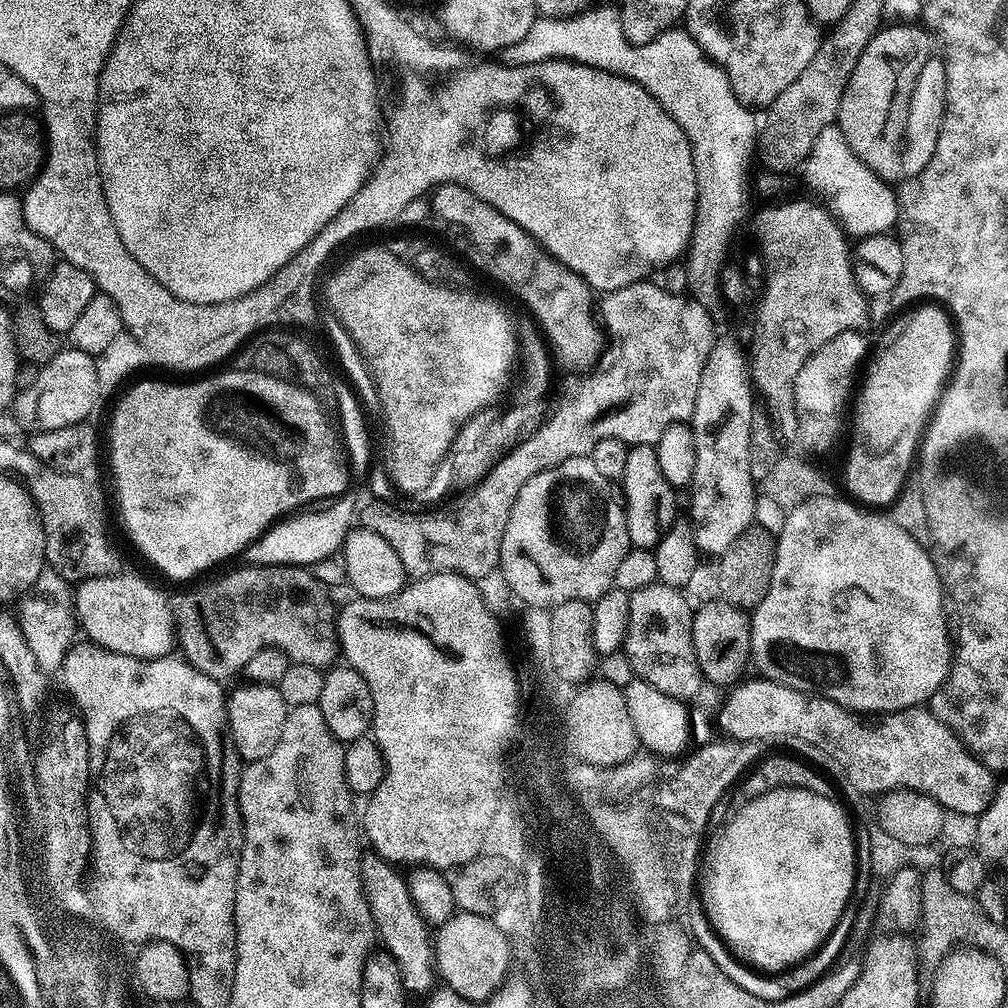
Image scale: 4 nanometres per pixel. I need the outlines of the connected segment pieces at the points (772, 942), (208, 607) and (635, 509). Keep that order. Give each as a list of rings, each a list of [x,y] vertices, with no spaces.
[[[779,788],[773,792],[762,794],[758,798],[747,801],[736,812],[736,817],[724,828],[724,833],[716,840],[712,848],[712,857],[708,860],[708,873],[703,873],[704,889],[699,889],[698,896],[704,899],[704,912],[708,915],[710,923],[716,927],[716,932],[721,941],[744,964],[756,970],[763,970],[768,974],[776,974],[781,970],[788,970],[793,965],[805,961],[812,953],[823,944],[828,935],[834,930],[839,916],[843,912],[848,900],[852,896],[852,888],[855,886],[855,874],[857,865],[856,842],[854,839],[853,825],[848,825],[848,816],[839,808],[839,803],[830,798],[822,798],[822,794],[814,794],[805,788]]]
[[[298,564],[241,567],[186,593],[175,605],[176,639],[183,659],[221,682],[235,672],[243,673],[246,662],[267,648],[276,648],[293,664],[321,670],[333,667],[340,637],[336,634],[338,608],[328,597],[329,589]]]
[[[634,444],[626,454],[626,474],[622,481],[622,499],[626,514],[626,530],[630,534],[630,542],[634,548],[655,549],[664,533],[677,523],[676,496],[677,489],[662,478],[662,470],[658,470],[658,454],[651,444]]]

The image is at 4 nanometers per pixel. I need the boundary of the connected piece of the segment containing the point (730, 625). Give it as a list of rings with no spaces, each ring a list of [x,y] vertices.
[[[713,598],[693,611],[692,633],[694,654],[705,681],[709,685],[735,685],[741,679],[739,676],[743,674],[744,667],[749,667],[752,659],[752,621],[749,613],[730,602]]]

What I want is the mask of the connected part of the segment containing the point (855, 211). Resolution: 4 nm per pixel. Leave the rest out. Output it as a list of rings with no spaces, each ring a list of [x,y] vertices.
[[[830,126],[824,129],[815,140],[800,165],[800,171],[802,171],[802,180],[809,192],[822,198],[825,205],[830,204],[830,206],[828,205],[829,215],[841,226],[843,231],[850,234],[853,232],[856,238],[863,238],[883,235],[895,227],[899,217],[899,203],[895,191],[893,189],[890,191],[891,187],[881,177],[866,168],[865,164],[850,150],[835,127]]]

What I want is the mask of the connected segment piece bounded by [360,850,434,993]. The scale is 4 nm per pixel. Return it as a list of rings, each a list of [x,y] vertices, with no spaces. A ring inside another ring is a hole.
[[[364,850],[360,853],[360,881],[366,894],[366,906],[370,906],[372,921],[376,923],[376,934],[383,947],[391,952],[400,966],[405,989],[418,992],[434,980],[434,944],[430,939],[429,925],[416,912],[408,897],[408,881],[401,869],[389,860],[383,860],[378,853]]]

